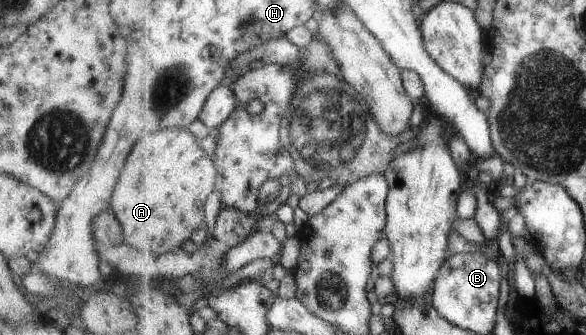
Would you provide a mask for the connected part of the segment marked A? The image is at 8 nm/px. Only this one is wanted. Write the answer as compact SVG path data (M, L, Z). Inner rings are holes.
M187 128L163 129L136 139L113 187L109 209L120 223L125 244L135 247L137 251L163 255L179 249L199 229L205 217L205 201L216 190L217 183L217 165L212 156L201 149L199 142L200 139Z

